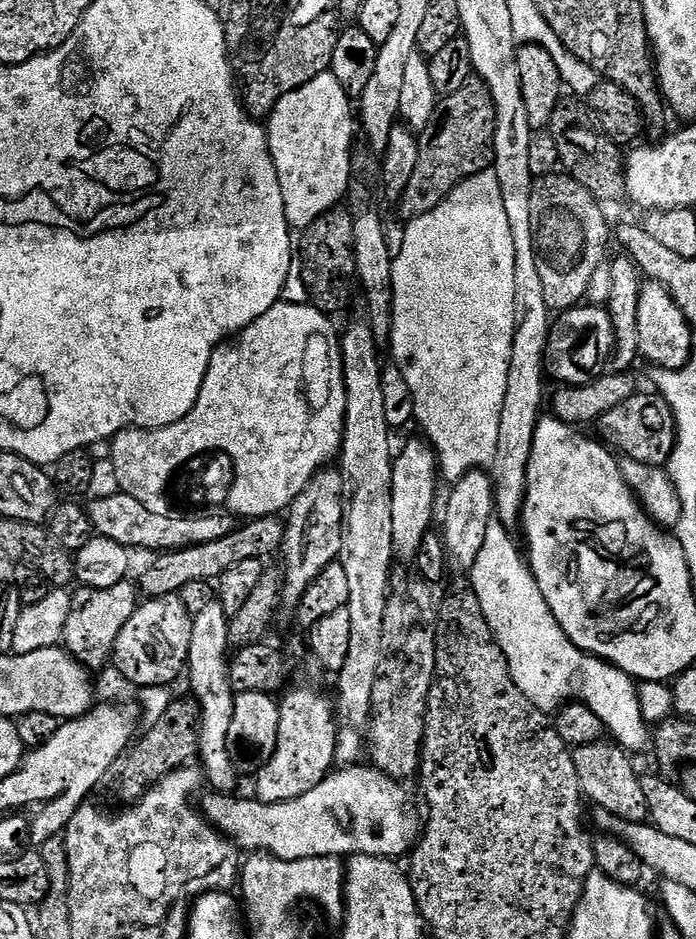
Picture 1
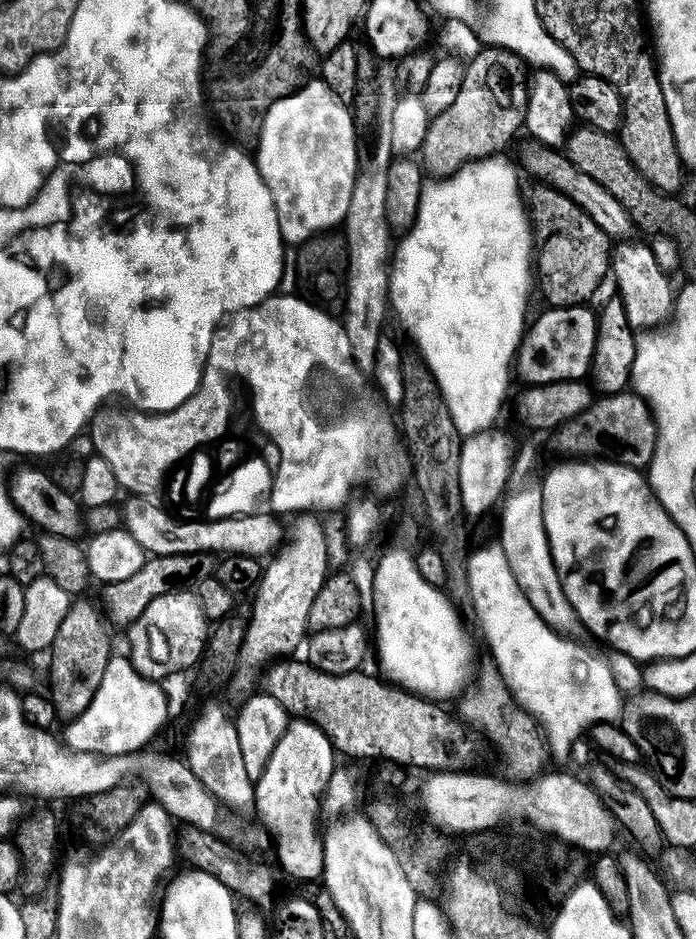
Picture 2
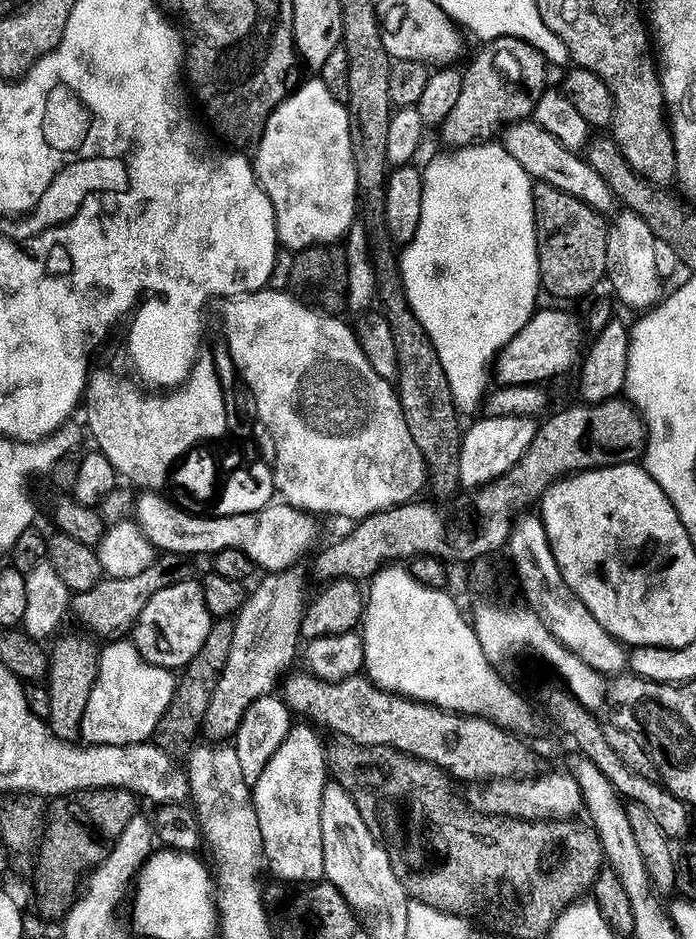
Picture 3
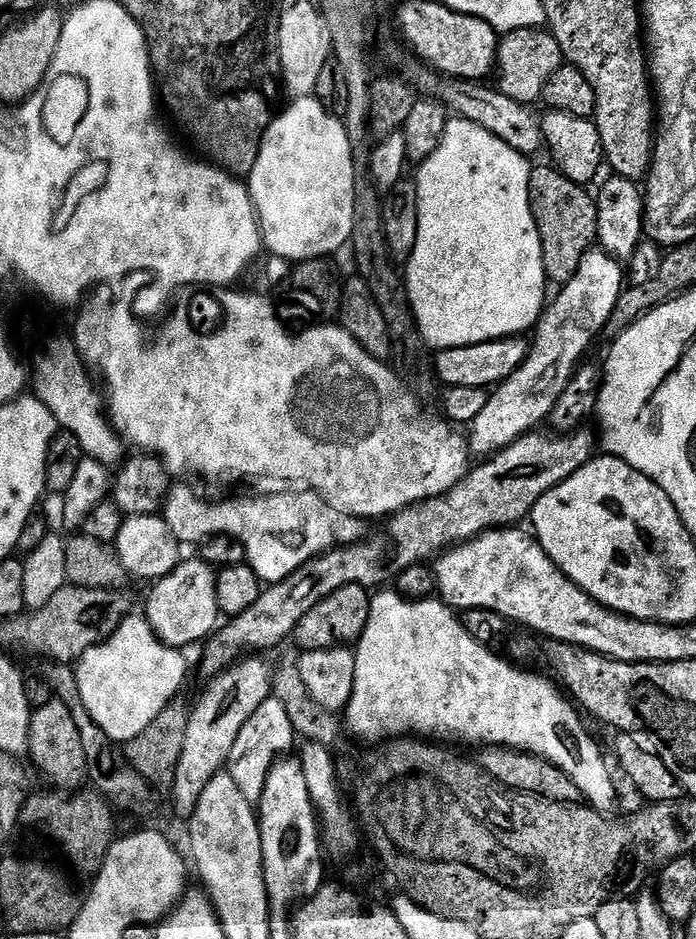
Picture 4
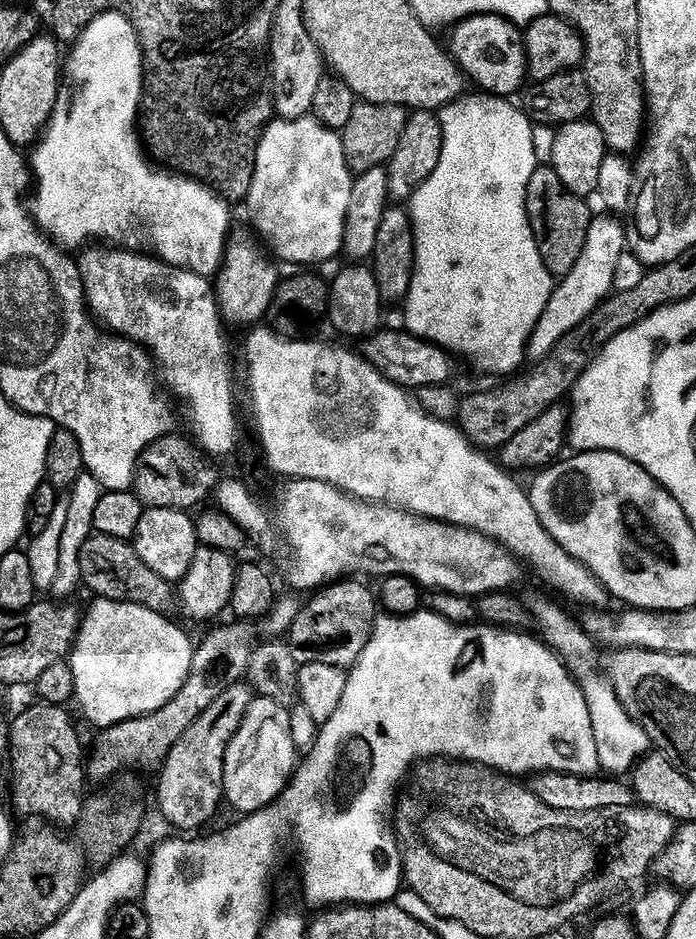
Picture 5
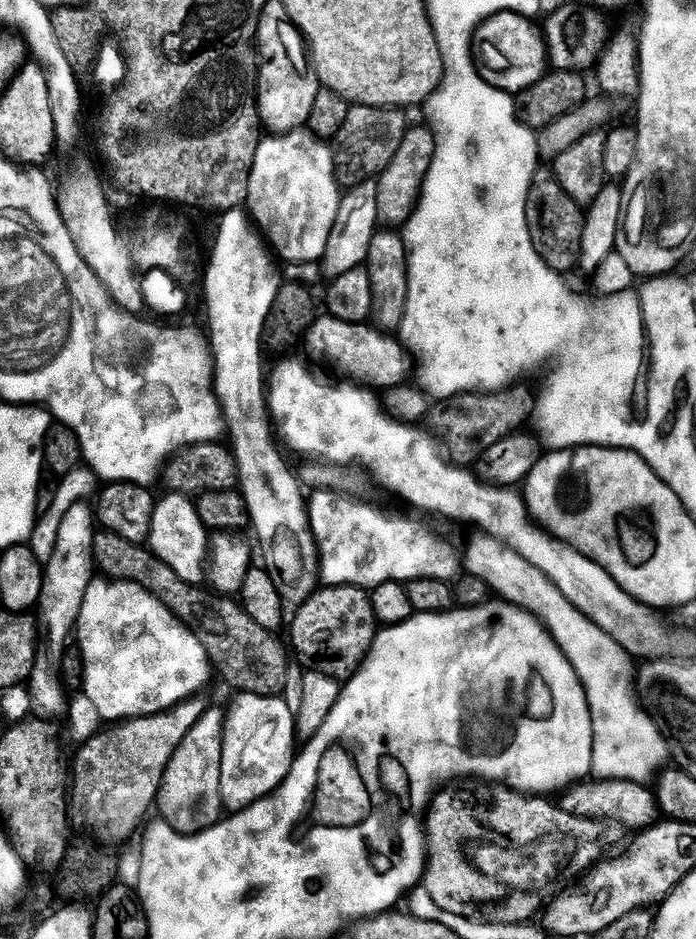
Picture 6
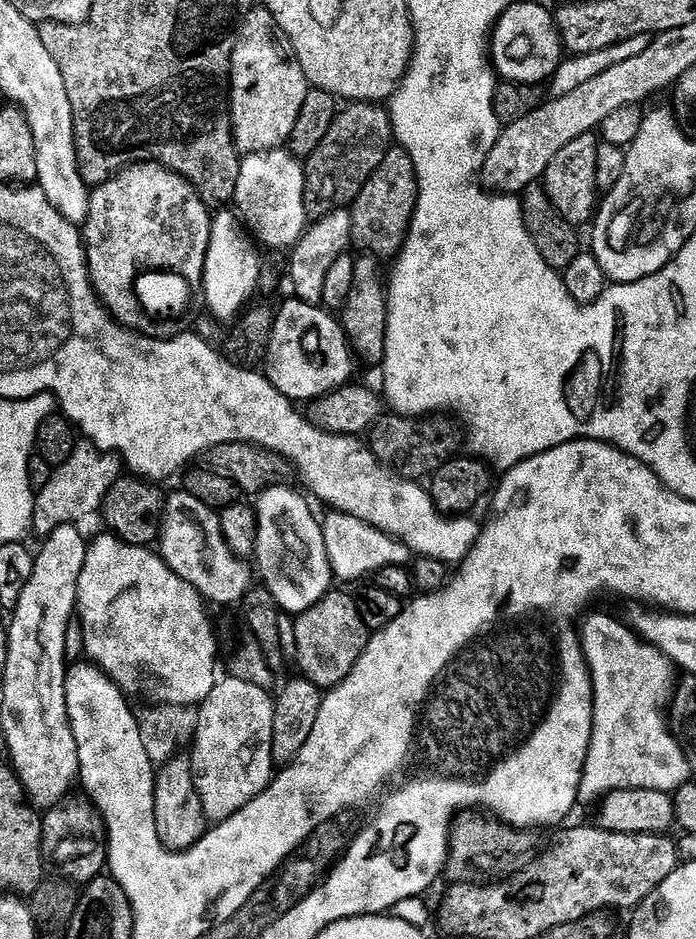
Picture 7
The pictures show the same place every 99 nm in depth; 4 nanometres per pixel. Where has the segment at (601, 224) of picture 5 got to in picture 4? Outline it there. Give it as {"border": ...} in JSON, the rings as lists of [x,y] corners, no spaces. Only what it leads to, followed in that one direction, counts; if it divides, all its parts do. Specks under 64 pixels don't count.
{"border":[[[593,250],[584,255],[582,266],[578,268],[578,274],[574,274],[574,278],[570,278],[567,284],[557,291],[560,293],[557,294],[556,301],[553,304],[551,301],[543,309],[534,329],[536,338],[531,341],[527,359],[510,378],[506,378],[489,395],[482,414],[478,414],[478,418],[474,418],[474,422],[470,426],[470,432],[472,432],[470,448],[475,455],[477,452],[480,458],[491,457],[493,454],[502,451],[503,448],[510,447],[519,436],[527,436],[533,430],[539,429],[536,427],[543,420],[545,423],[551,417],[558,398],[562,398],[566,386],[581,367],[582,361],[585,359],[583,356],[587,354],[588,347],[595,342],[596,335],[600,331],[603,333],[608,327],[608,319],[614,314],[614,306],[618,302],[620,293],[626,287],[624,272],[620,268],[623,268],[621,261],[606,251]]]}

